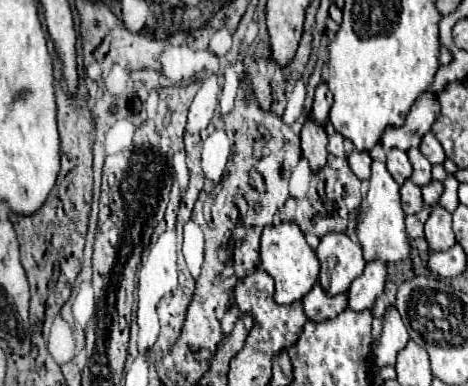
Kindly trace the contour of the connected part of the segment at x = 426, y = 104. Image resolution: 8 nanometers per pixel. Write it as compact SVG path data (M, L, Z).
M423 92L411 106L403 126L385 128L381 136L381 146L385 150L399 148L405 152L413 146L419 146L423 134L431 130L431 124L435 122L437 114L439 114L439 102L435 102L435 94Z

